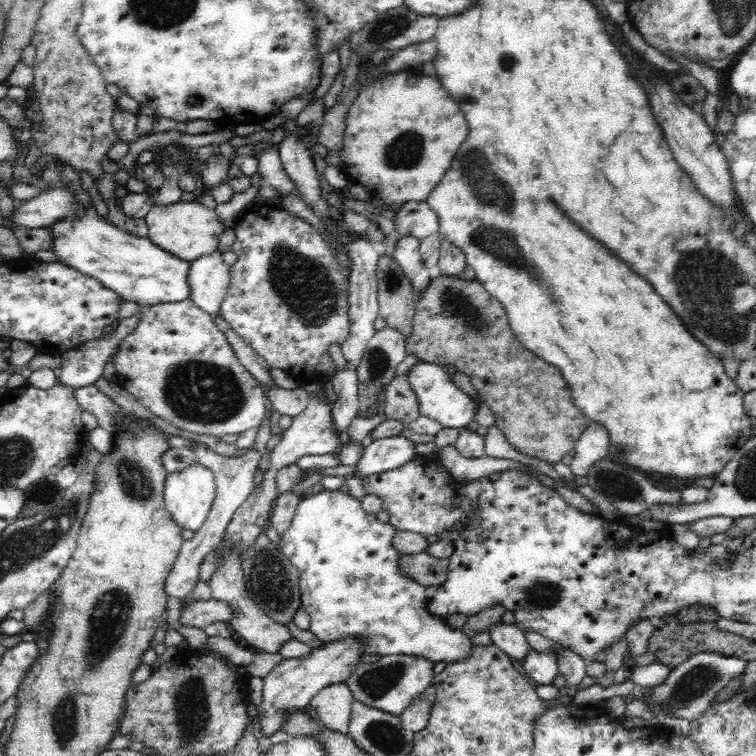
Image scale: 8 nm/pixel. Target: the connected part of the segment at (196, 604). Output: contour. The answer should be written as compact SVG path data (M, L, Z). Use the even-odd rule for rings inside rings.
M214 599L194 601L180 610L180 625L187 628L200 628L215 622L228 623L231 620L232 609L228 605Z

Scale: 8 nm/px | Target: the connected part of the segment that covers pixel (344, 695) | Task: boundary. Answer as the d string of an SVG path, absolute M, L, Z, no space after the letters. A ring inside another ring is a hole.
M338 683L322 689L309 700L309 704L316 708L321 722L330 730L347 734L354 701L349 686L346 683Z

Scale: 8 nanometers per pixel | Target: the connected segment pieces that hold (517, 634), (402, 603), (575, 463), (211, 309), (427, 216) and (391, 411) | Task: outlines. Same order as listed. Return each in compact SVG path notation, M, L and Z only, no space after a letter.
M498 624L489 630L493 645L510 659L523 664L531 650L525 634L514 624Z
M325 489L319 494L313 496L307 496L299 500L298 506L295 510L291 525L287 528L287 531L281 537L280 549L282 554L290 559L292 565L298 569L299 572L299 591L301 592L301 602L304 605L304 610L308 612L310 616L311 624L310 631L314 633L314 636L320 639L323 643L332 642L338 640L338 638L346 638L350 636L359 636L365 644L365 652L368 654L384 655L404 655L411 657L422 657L434 664L444 662L445 666L450 663L459 663L465 661L468 657L471 657L473 653L472 639L468 639L461 630L451 630L446 621L435 618L434 615L428 613L426 609L426 602L429 600L429 593L431 593L430 587L424 587L410 578L406 578L398 571L398 551L392 547L392 534L397 530L390 523L382 523L374 517L372 514L366 513L360 504L360 501L354 499L350 494L344 494L339 491L330 491Z
M598 421L590 423L576 442L570 465L573 475L586 477L592 464L598 462L600 458L608 456L610 450L609 432L601 423Z
M216 249L213 253L193 260L186 274L186 285L190 289L188 298L211 316L219 314L230 282L229 266L221 253Z
M408 201L398 205L390 218L396 237L414 237L421 241L423 238L436 235L439 232L438 217L426 201Z
M407 376L394 378L386 388L386 404L384 415L386 420L396 420L404 428L410 428L412 422L421 417L419 403L414 392L410 389Z

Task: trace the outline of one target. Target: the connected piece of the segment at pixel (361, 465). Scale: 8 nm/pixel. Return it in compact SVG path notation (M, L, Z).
M400 435L372 441L359 456L354 477L364 482L366 478L404 466L414 454L414 443Z

